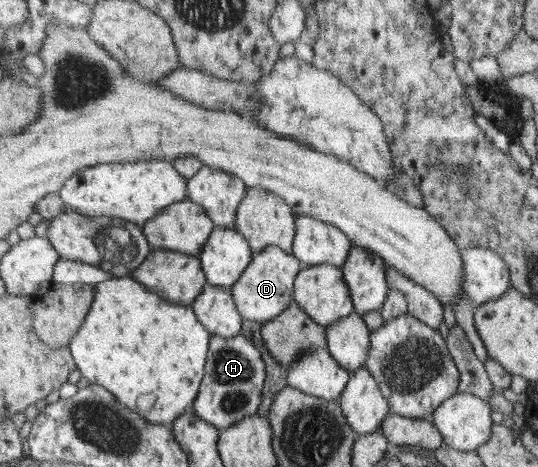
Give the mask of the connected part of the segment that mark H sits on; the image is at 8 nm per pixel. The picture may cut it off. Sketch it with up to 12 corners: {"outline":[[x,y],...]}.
{"outline":[[214,336],[192,411],[219,430],[257,413],[266,365]]}

